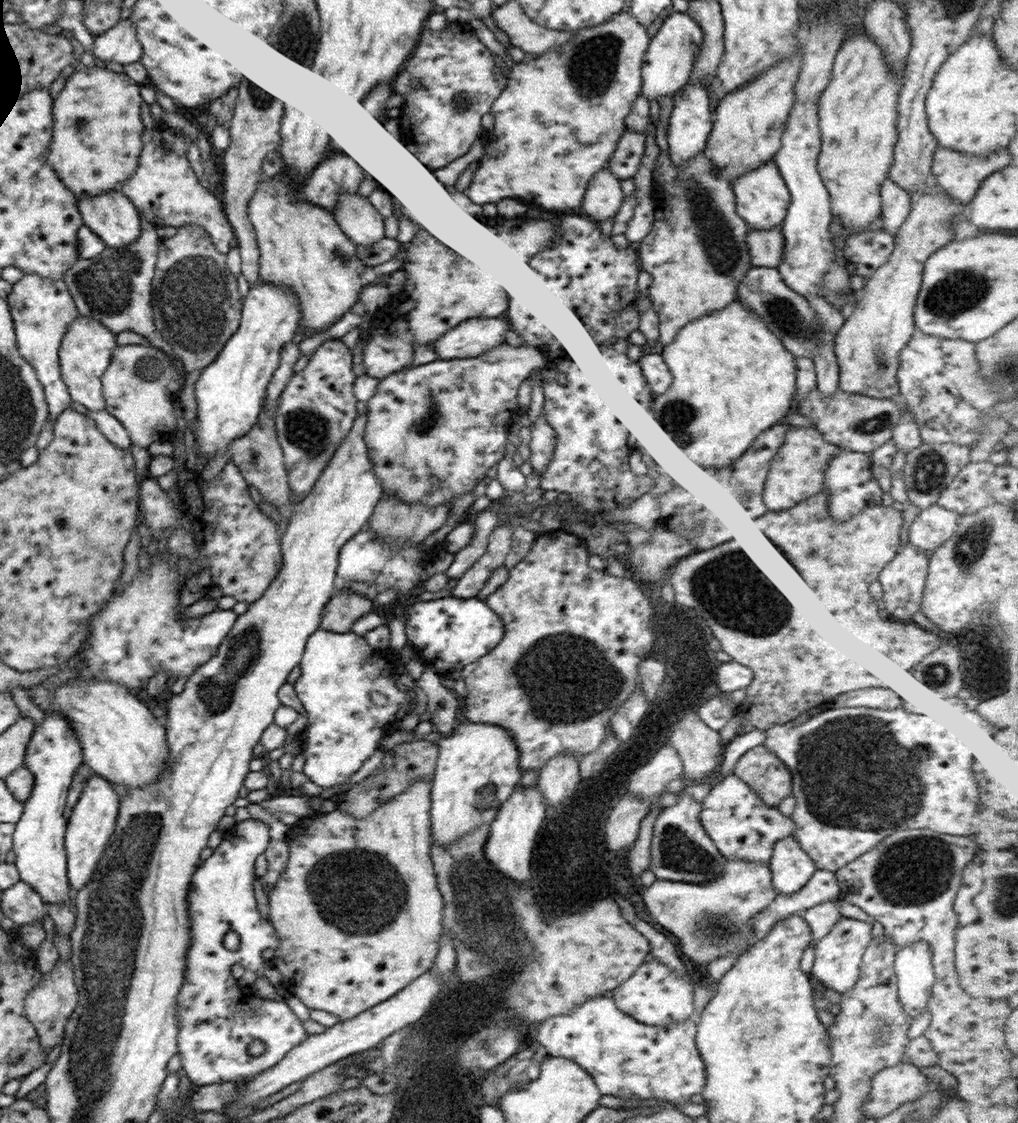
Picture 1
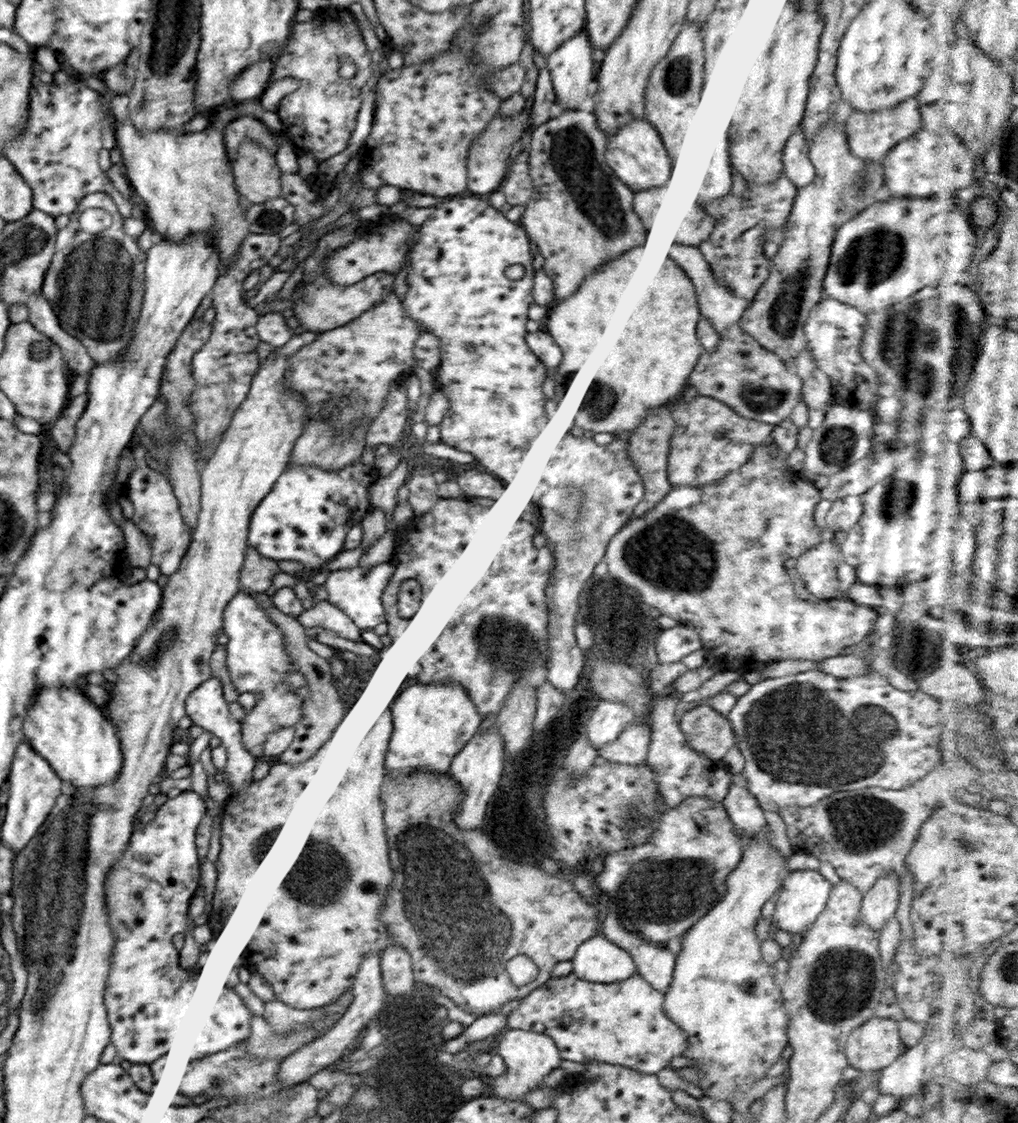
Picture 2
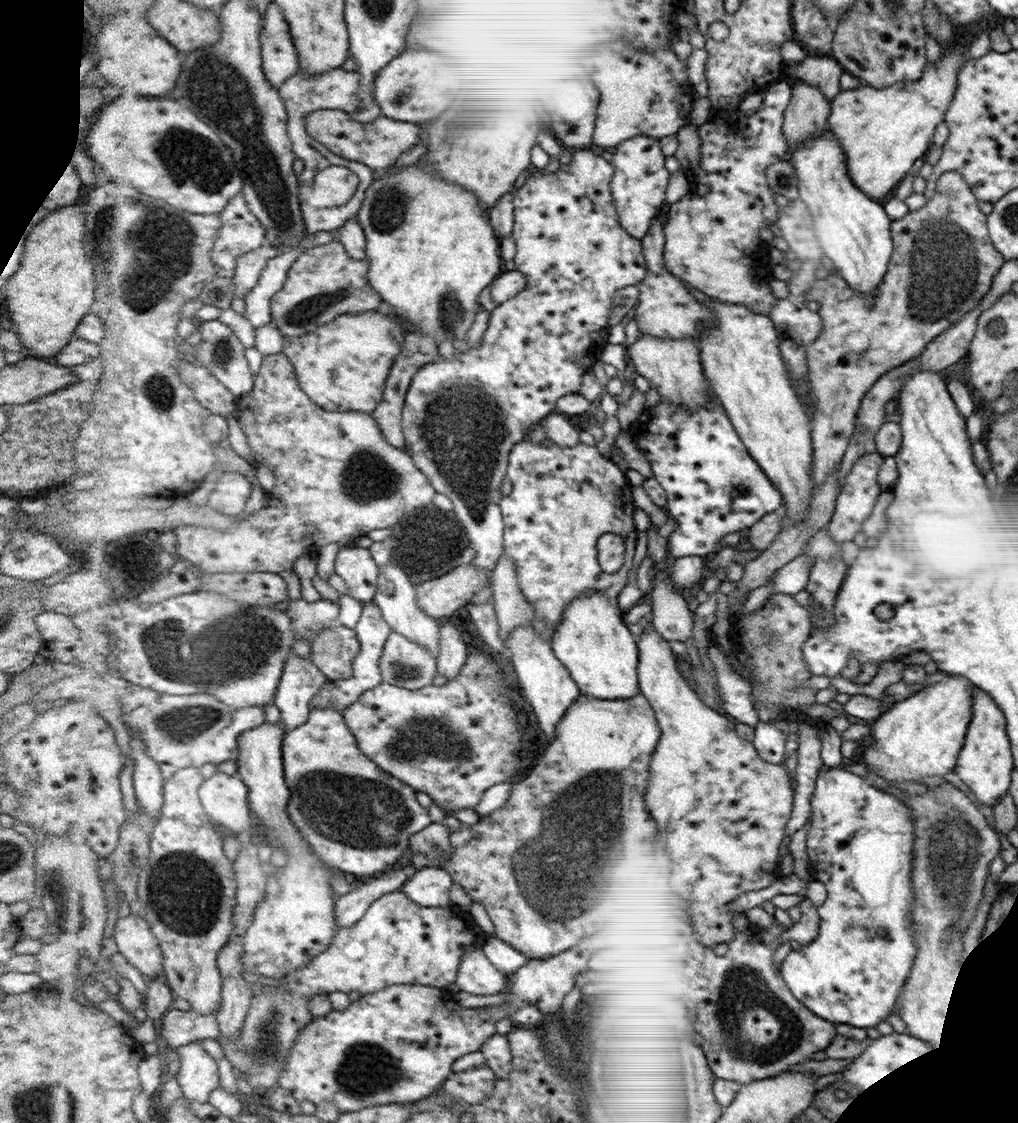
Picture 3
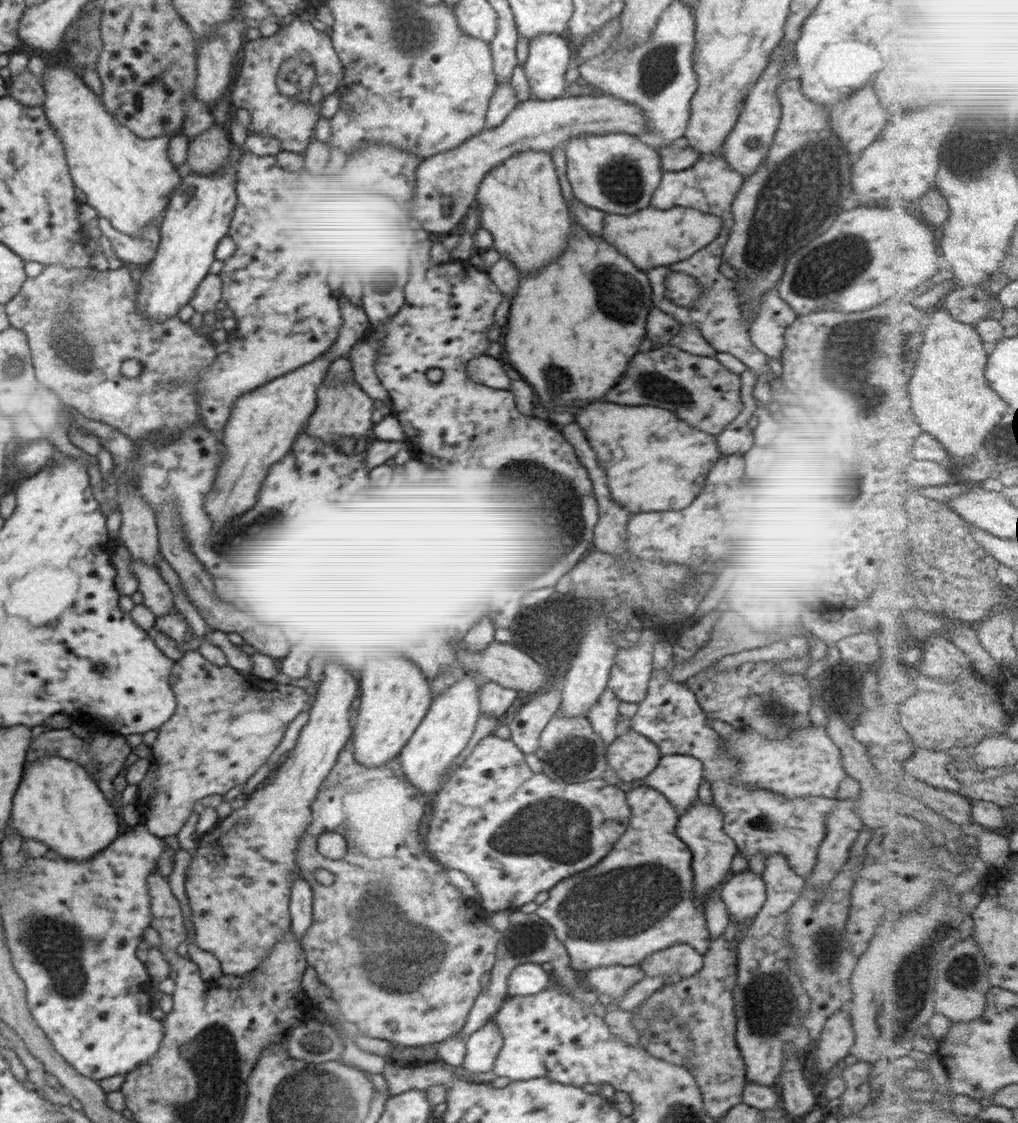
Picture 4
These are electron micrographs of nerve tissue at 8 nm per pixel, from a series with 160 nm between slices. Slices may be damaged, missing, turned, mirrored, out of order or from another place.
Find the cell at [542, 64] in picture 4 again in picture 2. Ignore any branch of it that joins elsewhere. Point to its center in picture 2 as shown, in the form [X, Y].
[571, 67]

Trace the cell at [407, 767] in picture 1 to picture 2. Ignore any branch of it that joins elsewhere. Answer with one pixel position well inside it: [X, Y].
[323, 710]

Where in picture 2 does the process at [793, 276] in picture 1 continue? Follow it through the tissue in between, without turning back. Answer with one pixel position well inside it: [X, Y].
[673, 102]

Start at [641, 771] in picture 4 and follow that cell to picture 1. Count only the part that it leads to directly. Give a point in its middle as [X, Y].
[772, 781]

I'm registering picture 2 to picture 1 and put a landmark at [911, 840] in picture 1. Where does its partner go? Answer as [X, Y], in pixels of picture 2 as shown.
[867, 800]

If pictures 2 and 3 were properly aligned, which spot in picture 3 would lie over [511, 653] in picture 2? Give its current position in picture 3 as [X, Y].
[526, 587]

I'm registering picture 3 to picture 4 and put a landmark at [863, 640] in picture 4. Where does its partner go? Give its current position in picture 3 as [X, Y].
[127, 524]

